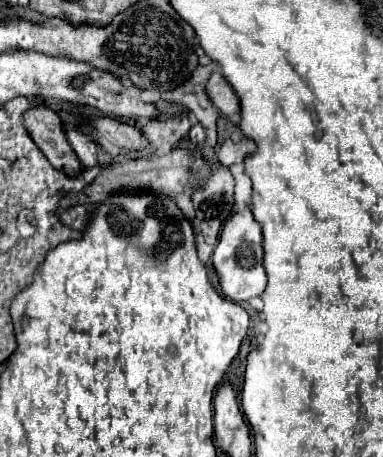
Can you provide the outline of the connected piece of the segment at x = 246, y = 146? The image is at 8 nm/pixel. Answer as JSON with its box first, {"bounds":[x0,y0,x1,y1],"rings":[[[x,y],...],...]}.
{"bounds":[220,136,256,166],"rings":[[[240,136],[238,142],[226,140],[220,148],[220,164],[224,164],[224,166],[242,164],[248,158],[248,154],[252,154],[252,152],[256,152],[256,144],[246,136]]]}

